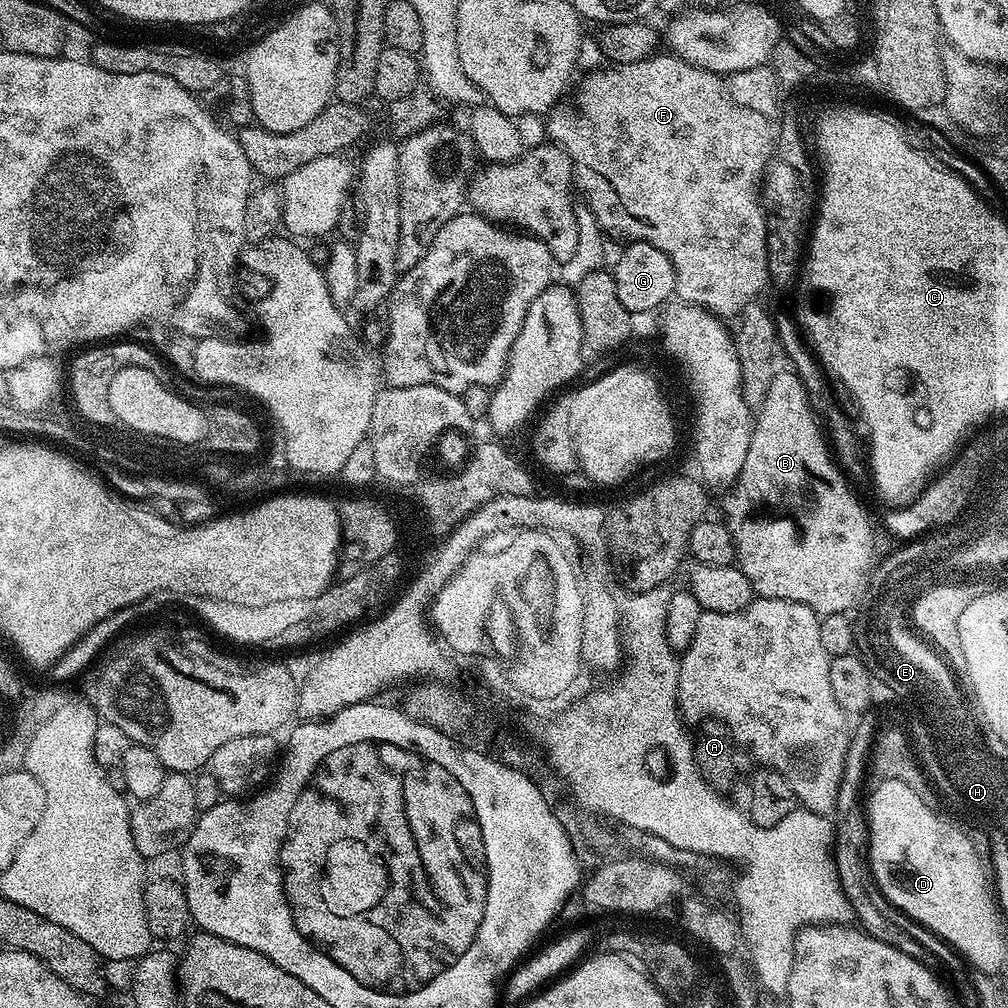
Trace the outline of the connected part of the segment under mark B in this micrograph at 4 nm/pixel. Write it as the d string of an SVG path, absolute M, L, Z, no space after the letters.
M779 372L773 378L765 400L755 413L746 460L740 477L731 485L731 492L732 496L724 500L724 508L729 512L726 525L735 544L734 560L757 597L790 602L810 598L817 612L837 612L848 604L844 602L840 606L840 574L862 574L856 568L856 556L874 556L872 550L866 550L862 544L871 542L871 538L862 534L870 513L860 505L861 497L853 491L832 459L825 433L795 372Z

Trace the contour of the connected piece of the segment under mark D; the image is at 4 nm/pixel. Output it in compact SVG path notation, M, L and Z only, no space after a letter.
M904 783L883 785L880 792L870 792L866 800L868 822L868 854L870 876L880 892L896 908L901 908L912 920L941 936L952 948L957 948L971 966L993 967L1001 957L1002 941L998 916L992 912L990 892L984 888L984 875L978 871L976 856L957 832L940 824L928 814L932 811Z

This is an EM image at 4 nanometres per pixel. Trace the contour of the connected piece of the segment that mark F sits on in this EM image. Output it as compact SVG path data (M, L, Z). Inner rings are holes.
M657 54L646 58L642 62L630 62L629 64L612 64L611 66L604 66L608 68L600 68L597 72L592 72L580 85L576 88L576 108L562 108L562 106L556 106L552 109L548 120L548 136L547 139L553 144L559 144L563 148L564 153L570 158L572 166L582 166L586 170L592 170L594 174L598 174L596 170L600 168L604 174L608 174L612 178L612 186L616 188L616 196L622 204L622 208L636 220L644 220L648 224L646 232L650 232L650 238L652 238L652 244L658 246L658 250L662 250L670 258L670 262L674 266L676 271L676 291L675 295L679 297L685 304L693 304L699 308L704 308L708 312L713 312L716 316L721 318L729 318L728 316L734 315L734 318L739 317L744 307L751 305L753 301L761 295L761 284L764 284L764 278L768 275L768 213L764 210L764 202L762 198L754 198L754 182L750 182L750 166L742 166L742 160L734 160L734 105L735 102L728 97L728 90L725 81L721 79L719 75L705 68L699 68L694 66L690 62L681 60L679 56L673 56L671 54Z

